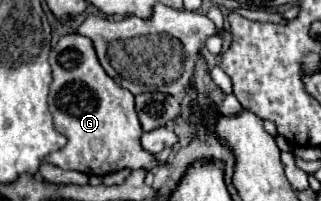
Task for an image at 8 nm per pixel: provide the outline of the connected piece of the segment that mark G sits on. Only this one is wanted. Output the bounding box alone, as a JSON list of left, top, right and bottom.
[44,34,160,176]

